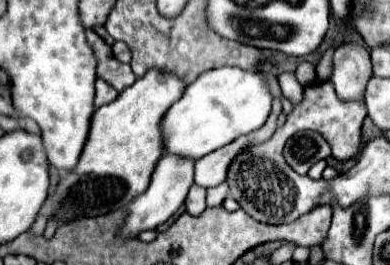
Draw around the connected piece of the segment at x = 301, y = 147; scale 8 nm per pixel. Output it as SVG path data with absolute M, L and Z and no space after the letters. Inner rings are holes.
M311 130L297 132L295 136L289 138L285 146L285 160L297 174L307 174L307 170L315 162L327 156L331 156L331 148L327 140L321 134Z

